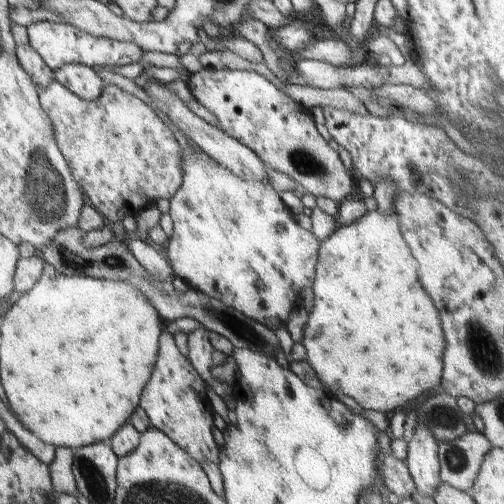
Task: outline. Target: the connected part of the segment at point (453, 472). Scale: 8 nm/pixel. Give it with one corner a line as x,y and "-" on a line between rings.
469,428
469,432
453,439
452,441
441,441
438,443
438,475
441,483
447,483
455,490
467,492
471,488
481,461
485,453
490,449
489,441
483,433
477,433

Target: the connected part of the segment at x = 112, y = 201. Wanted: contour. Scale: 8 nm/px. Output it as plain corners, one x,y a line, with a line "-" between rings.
57,80
39,91
74,179
107,222
119,225
125,216
135,217
139,211
155,205
159,198
171,200
183,186
177,135
137,96
119,86
107,85
96,101
88,101

